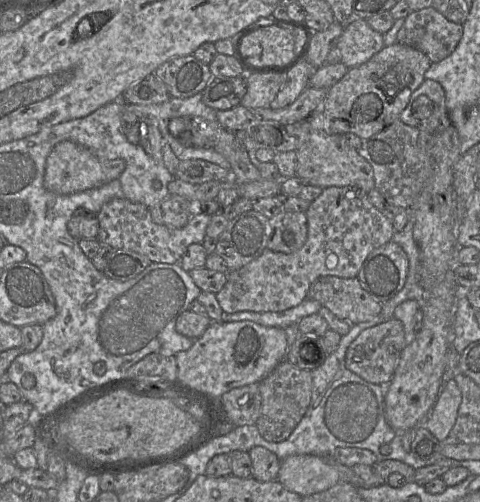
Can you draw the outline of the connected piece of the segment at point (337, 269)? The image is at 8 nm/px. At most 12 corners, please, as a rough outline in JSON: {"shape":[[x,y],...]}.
{"shape":[[358,187],[324,188],[307,239],[227,273],[225,313],[281,312],[320,277],[355,278],[392,222]]}

